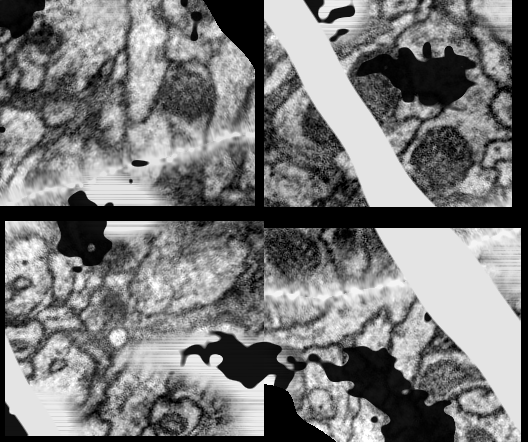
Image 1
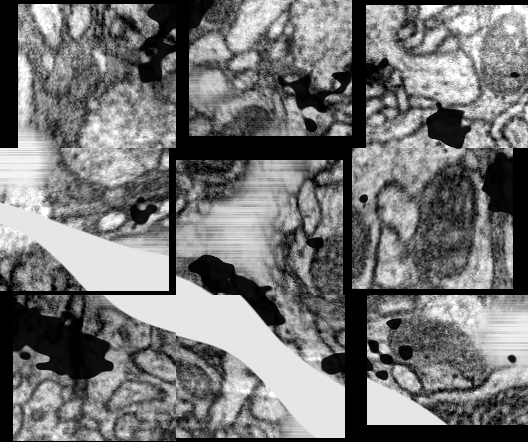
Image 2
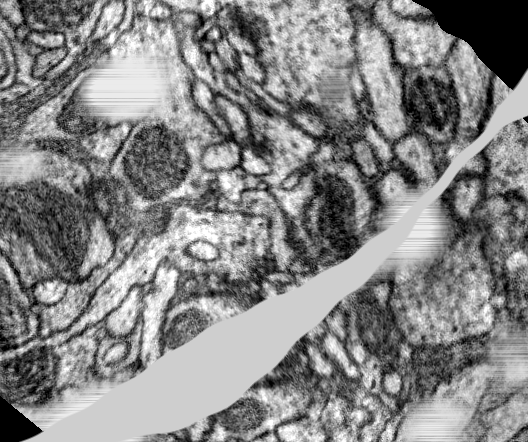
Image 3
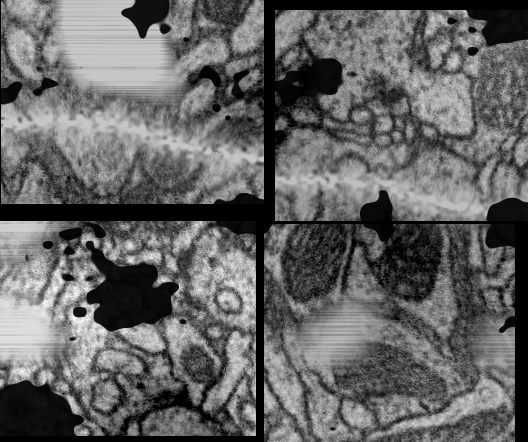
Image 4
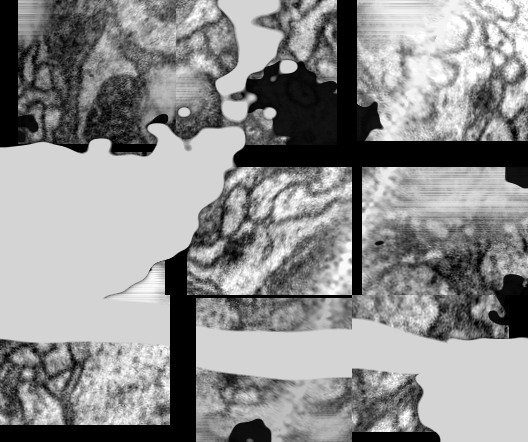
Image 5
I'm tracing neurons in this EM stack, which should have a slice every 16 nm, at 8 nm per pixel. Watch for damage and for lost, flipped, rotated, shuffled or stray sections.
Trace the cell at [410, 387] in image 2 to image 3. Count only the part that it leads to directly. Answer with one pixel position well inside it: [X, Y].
[49, 293]

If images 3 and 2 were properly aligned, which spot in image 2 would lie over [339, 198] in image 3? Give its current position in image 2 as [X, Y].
[248, 120]

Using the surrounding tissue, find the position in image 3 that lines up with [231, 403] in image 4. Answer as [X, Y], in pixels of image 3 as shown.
[136, 352]

